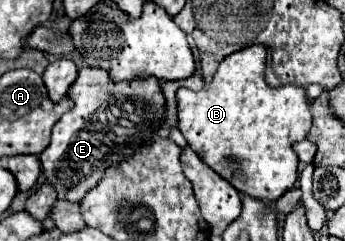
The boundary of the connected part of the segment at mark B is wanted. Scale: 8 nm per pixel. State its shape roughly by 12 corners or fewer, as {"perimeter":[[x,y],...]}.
{"perimeter":[[266,48],[176,94],[188,146],[240,194],[296,184],[312,112]]}

